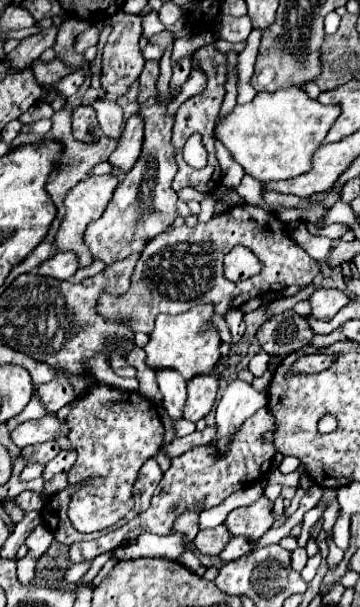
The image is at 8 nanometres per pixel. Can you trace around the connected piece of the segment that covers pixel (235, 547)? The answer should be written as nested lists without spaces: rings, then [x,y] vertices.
[[[237,536],[237,538],[231,538],[231,540],[227,542],[227,546],[225,546],[223,552],[219,554],[219,558],[221,558],[223,562],[231,562],[231,560],[237,560],[237,558],[245,556],[249,550],[251,550],[251,544],[247,544],[247,540],[243,540],[241,536]]]

